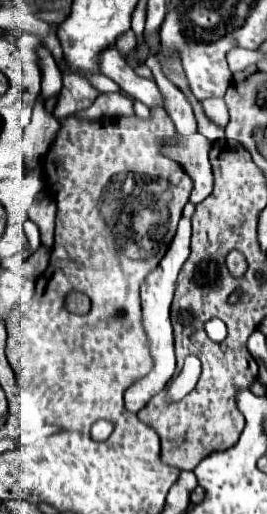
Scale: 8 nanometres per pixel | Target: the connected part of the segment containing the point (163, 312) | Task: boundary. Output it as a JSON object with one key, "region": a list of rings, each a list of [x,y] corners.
{"region":[[[181,217],[179,221],[179,229],[177,235],[173,239],[173,245],[169,247],[169,253],[165,253],[165,257],[161,259],[161,265],[157,267],[157,271],[153,271],[147,279],[145,285],[141,285],[141,301],[143,301],[143,319],[147,319],[147,333],[149,333],[149,343],[151,343],[151,353],[153,353],[153,369],[139,379],[137,383],[133,383],[127,391],[125,391],[125,407],[133,413],[137,413],[143,405],[147,405],[147,401],[157,395],[159,391],[163,391],[167,387],[167,383],[171,381],[173,373],[177,374],[177,355],[173,349],[173,327],[171,327],[171,319],[169,319],[169,311],[171,311],[171,303],[173,303],[173,293],[175,293],[175,285],[177,285],[177,275],[183,267],[183,263],[189,257],[189,239],[191,239],[191,221]]]}

